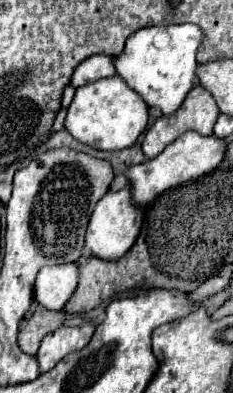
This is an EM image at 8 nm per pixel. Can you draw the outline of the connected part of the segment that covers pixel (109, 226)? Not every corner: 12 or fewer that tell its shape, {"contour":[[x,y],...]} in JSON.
{"contour":[[130,188],[108,192],[90,216],[84,248],[120,260],[136,242],[142,208]]}

